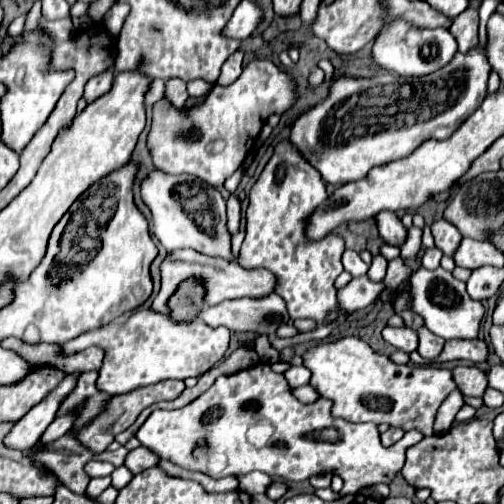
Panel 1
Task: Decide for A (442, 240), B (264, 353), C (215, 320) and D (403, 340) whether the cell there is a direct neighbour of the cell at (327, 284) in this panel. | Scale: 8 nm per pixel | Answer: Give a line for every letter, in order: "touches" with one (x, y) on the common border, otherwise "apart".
A: apart
B: touches (273, 346)
C: touches (285, 302)
D: apart

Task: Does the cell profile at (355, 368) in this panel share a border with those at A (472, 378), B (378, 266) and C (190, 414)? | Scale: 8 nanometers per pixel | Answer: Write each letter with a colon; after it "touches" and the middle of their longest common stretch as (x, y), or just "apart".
A: touches (453, 379)
B: apart
C: touches (343, 419)

